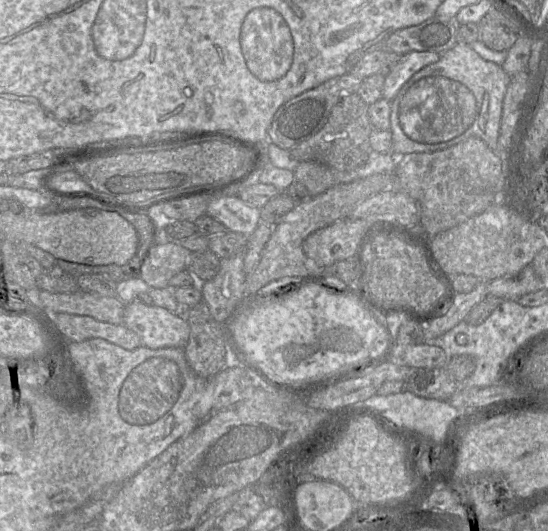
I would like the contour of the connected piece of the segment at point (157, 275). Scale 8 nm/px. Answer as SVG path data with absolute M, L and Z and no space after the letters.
M173 242L154 243L143 260L139 276L150 287L166 288L176 273L187 269L191 254Z

